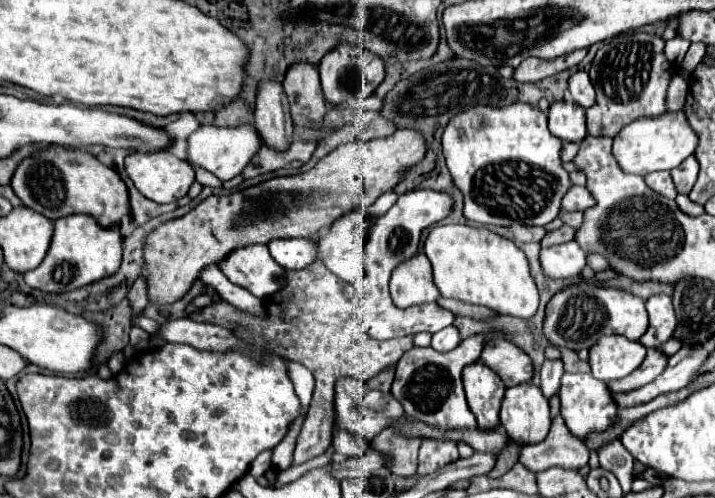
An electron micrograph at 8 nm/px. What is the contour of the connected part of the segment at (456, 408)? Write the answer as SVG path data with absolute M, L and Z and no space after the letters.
M486 332L486 334L474 334L466 340L462 340L454 350L450 352L434 352L432 346L426 348L412 348L408 350L396 364L396 378L392 384L392 394L396 400L402 402L404 412L428 426L442 428L442 430L454 430L454 428L474 428L476 420L470 412L462 388L462 370L480 360L480 354L484 346L492 340L506 338L502 332Z

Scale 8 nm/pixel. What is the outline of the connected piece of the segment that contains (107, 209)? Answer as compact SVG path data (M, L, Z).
M46 146L42 152L26 158L14 172L10 184L16 196L32 210L44 214L50 220L60 220L72 214L88 214L100 226L118 226L124 216L130 214L128 188L122 178L104 166L98 158L82 150L64 150L58 146Z

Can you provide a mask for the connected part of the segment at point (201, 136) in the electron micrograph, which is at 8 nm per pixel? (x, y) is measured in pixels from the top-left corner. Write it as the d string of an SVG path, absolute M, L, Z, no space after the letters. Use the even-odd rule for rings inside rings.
M206 124L206 126L200 126L188 138L188 158L186 160L210 170L220 180L230 180L244 170L244 166L258 154L260 148L262 148L262 138L258 136L258 130L252 124L240 124L240 126Z

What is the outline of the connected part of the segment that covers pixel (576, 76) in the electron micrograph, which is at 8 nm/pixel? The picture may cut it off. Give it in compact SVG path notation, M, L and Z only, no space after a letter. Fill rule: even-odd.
M576 70L570 80L568 80L568 92L572 96L572 100L576 104L580 104L582 108L588 108L590 104L594 104L594 86L588 78L586 70Z

